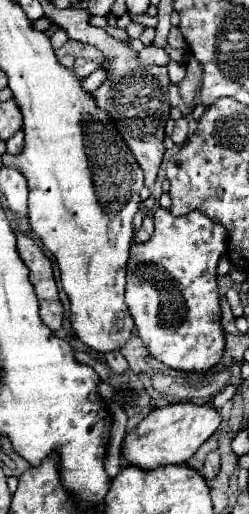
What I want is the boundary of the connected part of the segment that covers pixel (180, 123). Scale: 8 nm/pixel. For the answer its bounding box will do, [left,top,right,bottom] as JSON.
[170,117,188,145]

